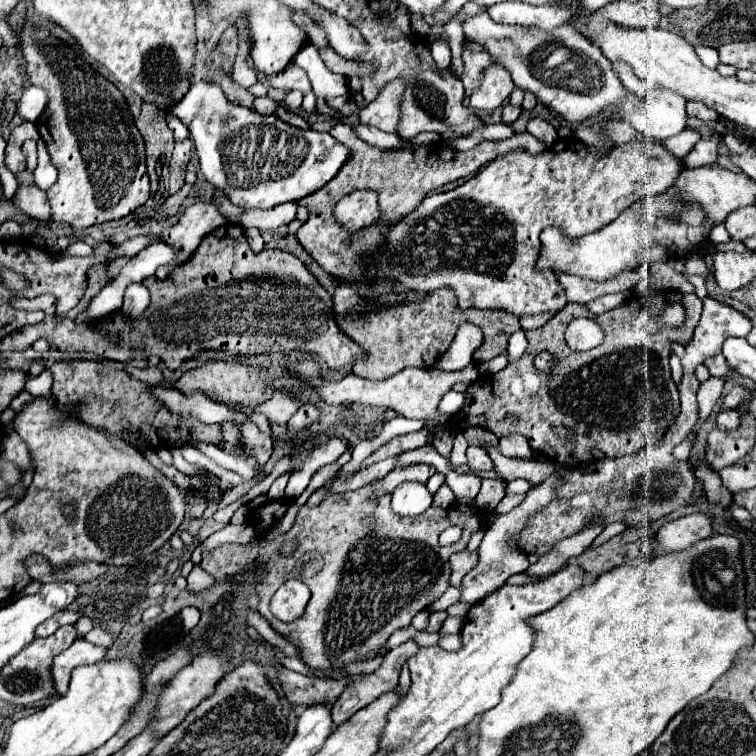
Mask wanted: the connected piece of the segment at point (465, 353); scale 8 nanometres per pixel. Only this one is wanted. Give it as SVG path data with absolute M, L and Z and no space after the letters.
M462 323L456 331L456 337L448 351L434 363L434 367L442 371L459 371L472 362L476 349L482 345L482 329L472 323Z

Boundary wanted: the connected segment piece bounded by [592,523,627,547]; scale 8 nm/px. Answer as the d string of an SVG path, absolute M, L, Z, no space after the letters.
M610 523L598 537L596 537L596 541L592 543L592 547L596 547L598 543L604 543L604 541L608 541L610 537L614 537L614 535L618 535L626 530L627 526L622 525L622 523Z

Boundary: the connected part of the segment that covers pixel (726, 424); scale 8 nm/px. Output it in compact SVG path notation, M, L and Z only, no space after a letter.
M726 409L716 415L716 425L720 431L734 431L740 425L740 411L738 409Z

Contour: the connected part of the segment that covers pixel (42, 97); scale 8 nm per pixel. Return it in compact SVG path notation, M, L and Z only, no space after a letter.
M30 85L22 89L22 97L16 103L16 115L20 115L26 121L36 121L44 111L44 107L46 107L46 91Z

